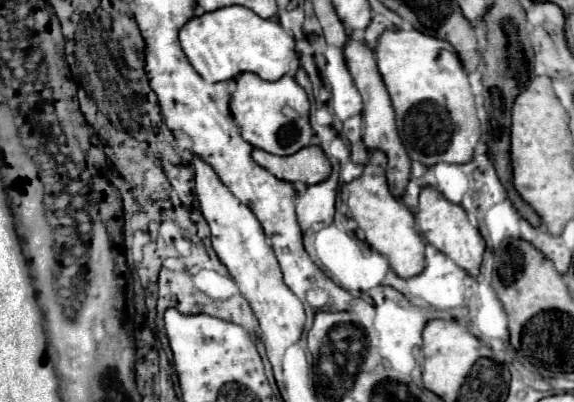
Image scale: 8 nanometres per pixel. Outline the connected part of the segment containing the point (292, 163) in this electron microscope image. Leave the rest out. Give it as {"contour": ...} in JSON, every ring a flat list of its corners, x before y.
{"contour":[[317,145,301,149,301,153,295,153,293,157,273,157,271,153,265,153,261,149,253,149,253,161,267,169,277,179,289,181,289,183,305,183,315,185,329,177,331,163,325,157,323,149]]}

